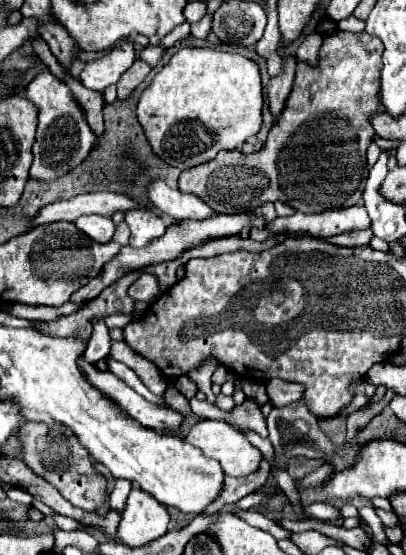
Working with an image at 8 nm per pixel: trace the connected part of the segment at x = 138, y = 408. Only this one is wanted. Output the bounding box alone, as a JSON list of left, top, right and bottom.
[77,355,183,431]

